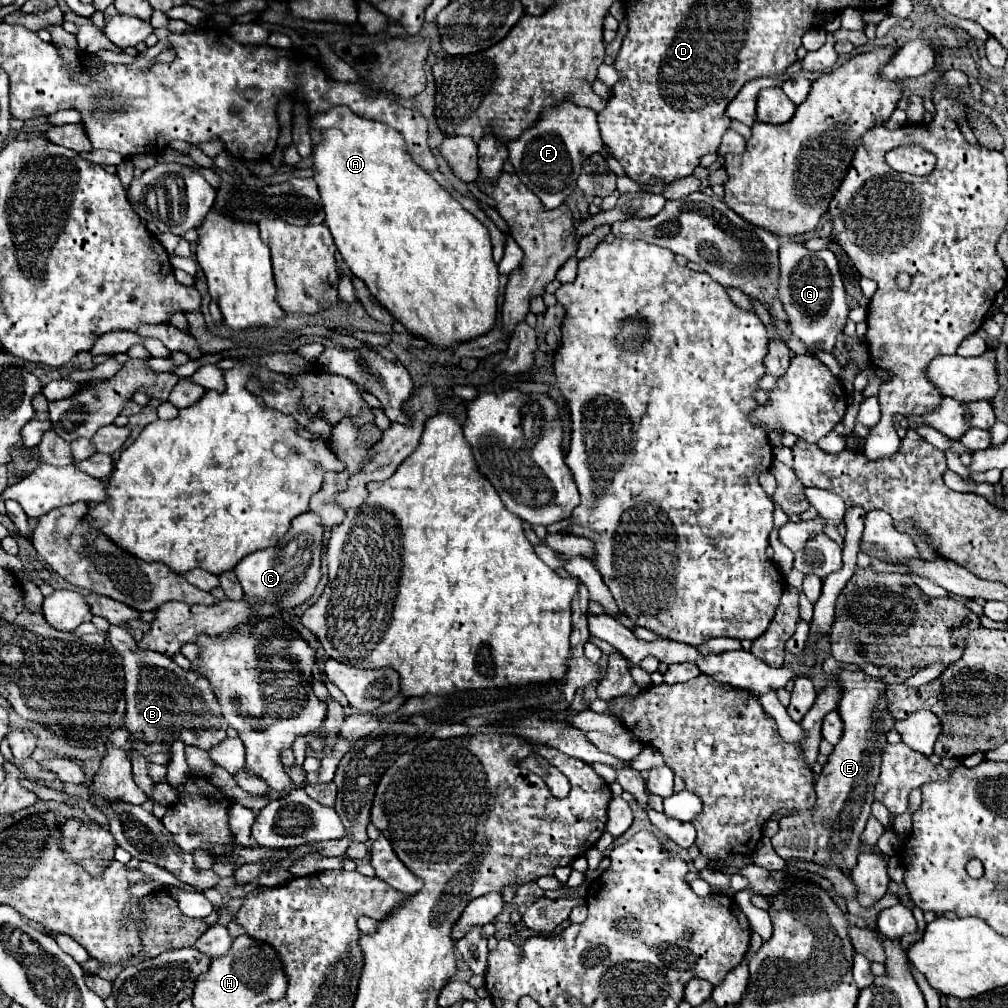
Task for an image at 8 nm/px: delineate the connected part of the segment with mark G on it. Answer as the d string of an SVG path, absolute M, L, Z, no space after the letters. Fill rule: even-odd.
M788 242L780 246L780 274L778 274L778 298L788 316L792 334L800 338L808 354L832 352L838 334L842 334L848 322L848 302L838 270L838 260L830 250L812 252L802 244Z

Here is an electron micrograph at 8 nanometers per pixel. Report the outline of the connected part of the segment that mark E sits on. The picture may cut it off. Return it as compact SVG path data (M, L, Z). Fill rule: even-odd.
M838 670L834 676L840 684L842 698L838 702L838 714L844 722L844 732L834 752L828 756L828 764L816 780L816 806L804 812L790 811L780 820L780 832L772 838L772 846L778 856L808 860L816 864L834 864L840 870L852 870L856 866L860 832L870 816L870 804L874 802L874 784L880 774L880 758L886 746L886 734L894 728L886 702L886 686L864 672Z

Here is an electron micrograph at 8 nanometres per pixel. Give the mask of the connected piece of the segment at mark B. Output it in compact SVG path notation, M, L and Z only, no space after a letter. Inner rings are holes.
M110 626L108 638L122 656L124 678L126 678L124 726L126 730L132 732L132 736L144 742L164 742L164 736L168 740L182 738L186 744L194 744L206 750L218 746L228 738L228 734L224 734L228 724L224 724L224 718L220 716L220 706L216 704L212 692L208 692L206 680L200 680L200 676L196 676L196 672L192 670L182 670L164 654L146 652L138 648L128 626ZM172 732L182 732L182 734L172 734Z

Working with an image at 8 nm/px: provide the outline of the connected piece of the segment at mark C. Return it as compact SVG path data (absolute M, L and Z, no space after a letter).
M304 512L296 520L292 520L292 530L274 546L266 550L258 550L242 558L234 574L242 584L246 596L250 600L266 600L270 604L260 606L260 616L256 620L274 614L276 610L290 610L294 606L304 604L316 590L320 580L320 552L322 552L322 534L320 518L314 512Z

